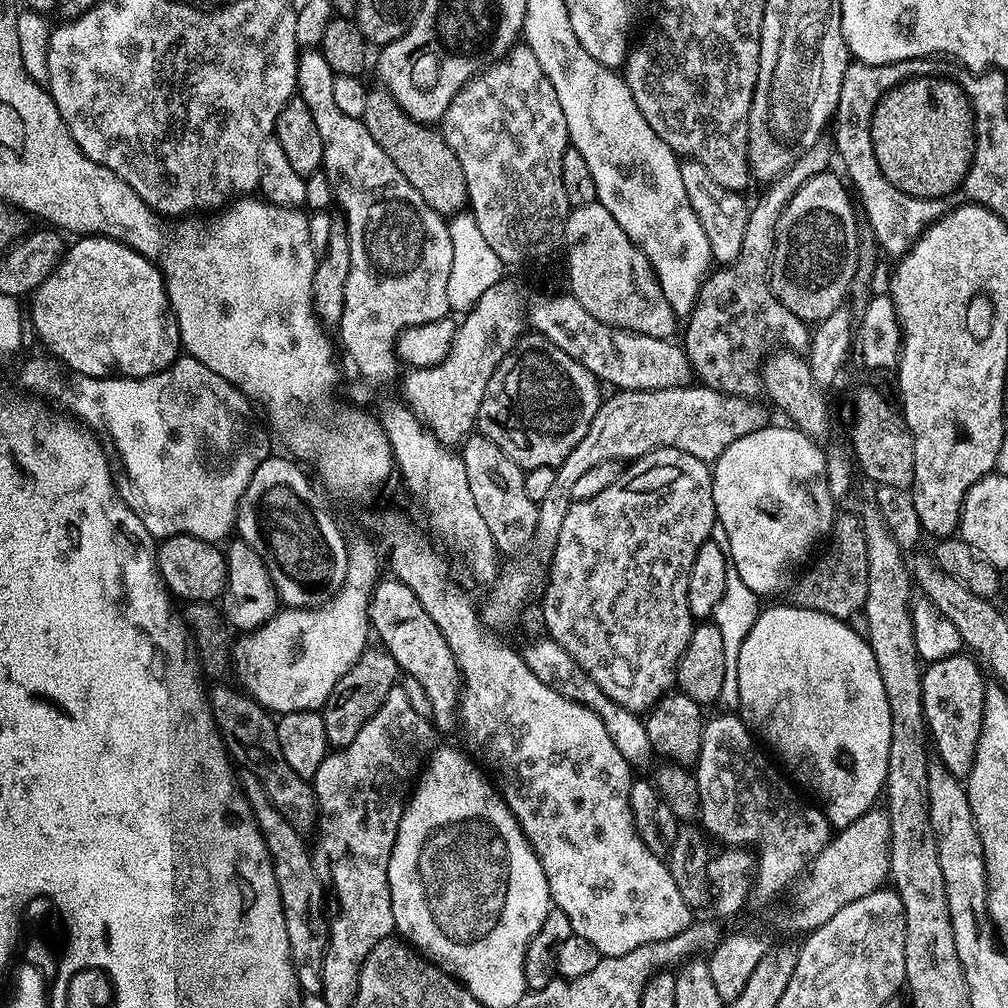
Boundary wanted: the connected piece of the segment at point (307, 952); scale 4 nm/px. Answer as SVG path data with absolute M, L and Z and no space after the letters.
M245 771L242 787L244 797L248 799L248 804L256 815L256 825L260 827L261 837L266 842L274 866L274 878L278 882L282 910L286 918L286 934L290 938L290 958L295 983L299 984L301 993L320 995L322 966L328 949L329 917L326 915L325 881L314 863L313 853L304 845L305 837L294 825L286 822L284 815L274 806L270 794L266 794L262 782L258 782L252 772Z

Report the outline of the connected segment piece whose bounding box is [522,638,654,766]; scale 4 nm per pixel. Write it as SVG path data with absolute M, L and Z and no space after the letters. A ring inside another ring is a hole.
M550 638L537 640L527 646L529 648L523 649L522 655L526 666L530 666L534 678L538 678L538 682L546 682L550 690L558 690L558 694L586 706L596 714L602 726L606 726L610 742L618 746L618 754L622 754L622 758L626 758L630 766L644 764L648 759L653 759L654 753L650 746L650 738L646 734L644 720L637 713L626 710L626 706L618 706L618 702L606 698L606 694L602 694L600 687L585 674L582 666L578 666L578 662L574 662L574 658L570 658L570 654L566 654L566 650L562 650L562 646L558 646Z

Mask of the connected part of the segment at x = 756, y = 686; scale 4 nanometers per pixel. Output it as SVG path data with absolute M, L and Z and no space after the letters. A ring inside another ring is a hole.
M789 606L789 608L765 607L754 622L750 634L746 634L746 642L742 642L742 650L738 650L738 695L741 699L738 711L740 719L761 741L764 739L772 747L771 755L779 761L782 768L782 763L784 763L783 771L785 773L801 789L804 787L806 791L813 792L817 796L815 799L822 805L824 817L828 819L828 823L833 829L843 830L874 808L877 803L875 800L881 799L884 791L884 779L890 758L890 702L886 702L882 674L878 674L878 662L874 662L874 650L870 650L867 639L859 637L858 634L854 634L853 630L850 630L847 622L835 620L834 617L821 612L795 606Z

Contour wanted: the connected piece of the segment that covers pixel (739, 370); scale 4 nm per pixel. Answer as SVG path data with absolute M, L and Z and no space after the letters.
M798 166L788 178L782 178L782 182L778 182L778 186L774 186L774 190L766 190L756 205L754 203L751 205L745 226L745 237L742 238L741 252L736 260L717 267L716 273L713 271L711 274L705 275L704 283L700 285L700 292L696 295L696 304L692 308L692 315L686 320L688 329L684 332L682 347L688 355L688 362L695 379L697 376L700 379L697 381L703 387L711 388L716 384L714 390L723 392L725 388L728 388L726 394L744 396L747 393L747 388L752 384L751 376L755 377L761 371L766 357L777 346L783 346L785 349L799 354L809 351L809 325L797 318L790 310L786 310L786 306L782 306L782 302L778 302L778 298L772 293L770 283L770 261L772 259L770 224L776 224L774 216L780 216L778 208L783 208L780 202L786 202L786 196L794 195L794 186L798 186L798 180L804 174L821 175L816 168L800 168Z

